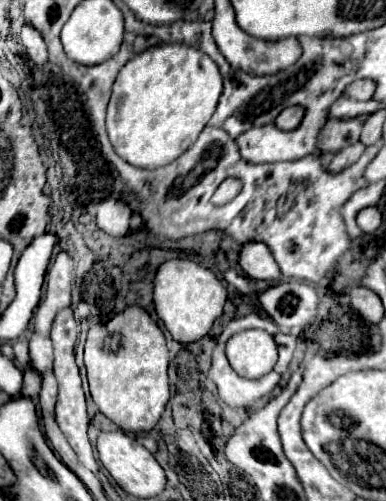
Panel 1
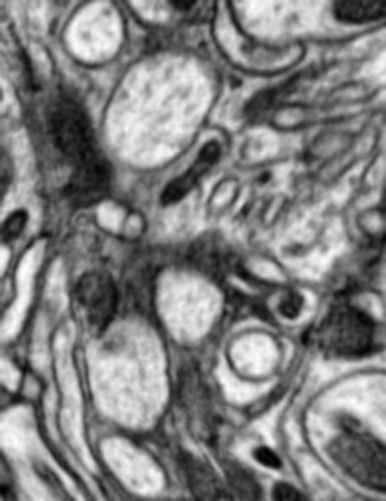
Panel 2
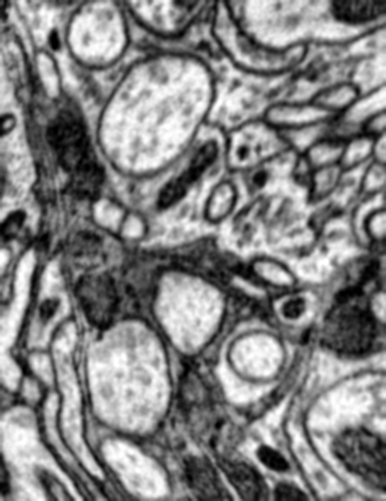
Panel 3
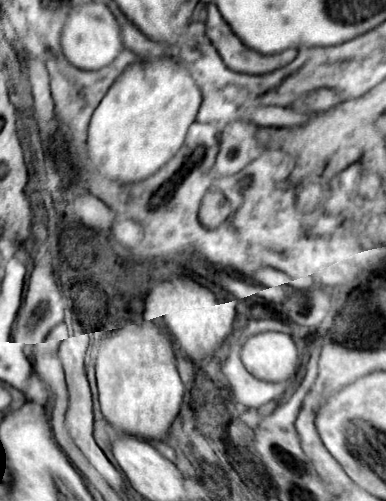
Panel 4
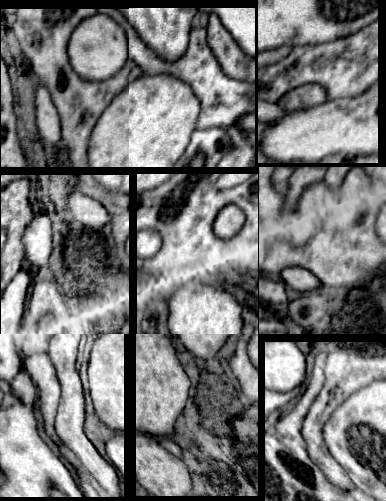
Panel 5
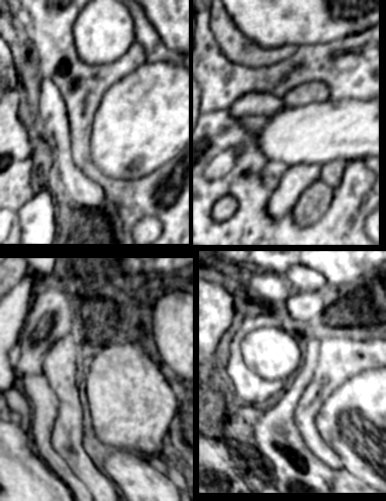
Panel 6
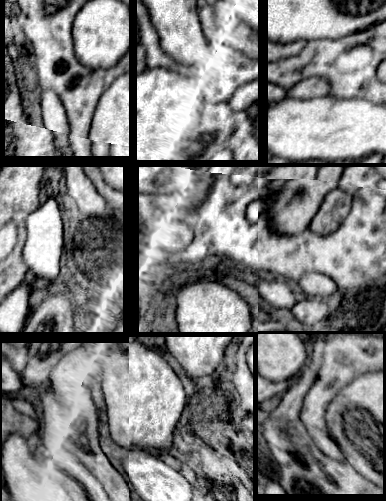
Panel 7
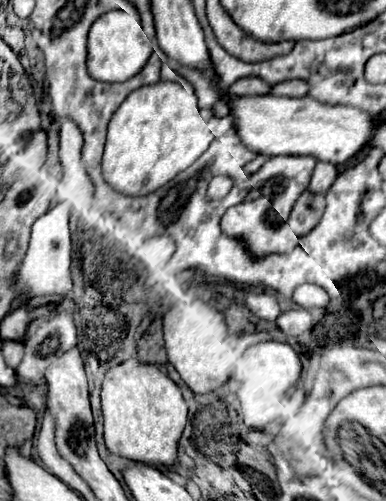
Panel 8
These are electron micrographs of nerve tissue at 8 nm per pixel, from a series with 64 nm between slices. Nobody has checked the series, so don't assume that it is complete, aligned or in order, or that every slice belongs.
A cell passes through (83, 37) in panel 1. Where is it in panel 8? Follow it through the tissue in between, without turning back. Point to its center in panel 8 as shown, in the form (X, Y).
(120, 43)

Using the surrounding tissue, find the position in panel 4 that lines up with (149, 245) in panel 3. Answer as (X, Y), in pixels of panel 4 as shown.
(139, 247)

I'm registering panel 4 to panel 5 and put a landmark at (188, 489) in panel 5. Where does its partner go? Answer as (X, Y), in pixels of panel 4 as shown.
(184, 495)

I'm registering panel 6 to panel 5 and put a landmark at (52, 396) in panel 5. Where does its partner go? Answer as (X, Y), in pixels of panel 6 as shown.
(50, 410)

